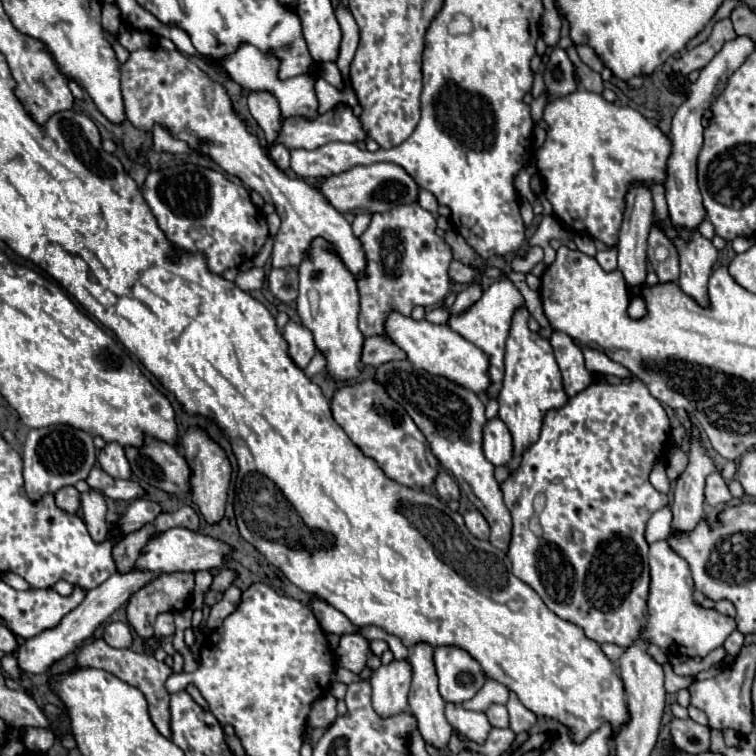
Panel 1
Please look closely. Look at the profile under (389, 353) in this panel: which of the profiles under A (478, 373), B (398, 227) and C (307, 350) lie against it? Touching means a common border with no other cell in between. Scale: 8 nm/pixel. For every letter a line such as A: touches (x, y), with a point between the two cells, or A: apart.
A: touches (398, 346)
B: touches (377, 335)
C: apart

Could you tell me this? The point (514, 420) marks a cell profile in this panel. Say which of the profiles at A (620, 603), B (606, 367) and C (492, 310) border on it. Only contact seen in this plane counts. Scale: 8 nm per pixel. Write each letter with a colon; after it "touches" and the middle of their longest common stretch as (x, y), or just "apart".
A: touches (539, 433)
B: apart
C: touches (505, 349)

